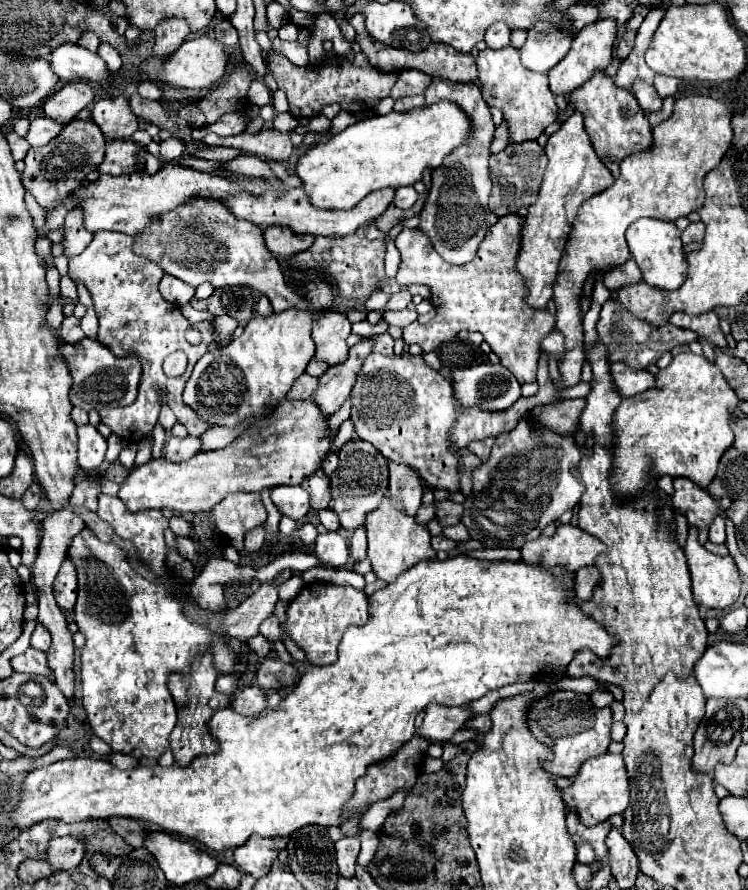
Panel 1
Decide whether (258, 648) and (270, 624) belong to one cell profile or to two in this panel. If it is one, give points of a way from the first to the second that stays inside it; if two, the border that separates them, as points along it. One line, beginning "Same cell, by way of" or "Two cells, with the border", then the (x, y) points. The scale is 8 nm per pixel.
Two cells, with the border (259, 634), (263, 635), (265, 639), (268, 639), (272, 644), (274, 644)

